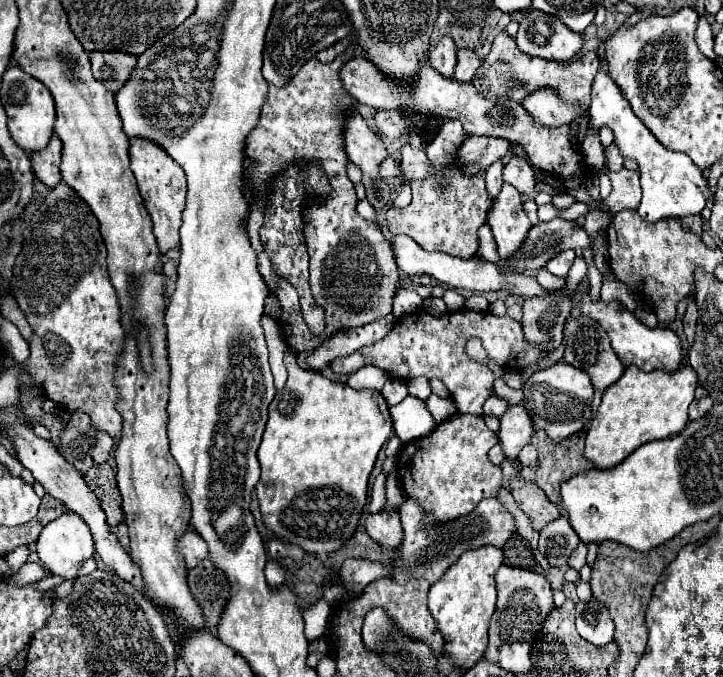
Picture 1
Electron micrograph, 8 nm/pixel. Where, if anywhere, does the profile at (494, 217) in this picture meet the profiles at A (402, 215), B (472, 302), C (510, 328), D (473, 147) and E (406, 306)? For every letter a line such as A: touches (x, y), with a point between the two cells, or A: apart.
A: touches (488, 209)
B: apart
C: apart
D: apart
E: apart

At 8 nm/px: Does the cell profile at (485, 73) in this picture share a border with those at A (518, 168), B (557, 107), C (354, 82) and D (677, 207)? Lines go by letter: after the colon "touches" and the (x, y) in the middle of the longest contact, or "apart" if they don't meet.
A: apart
B: touches (558, 96)
C: touches (492, 99)
D: touches (591, 91)

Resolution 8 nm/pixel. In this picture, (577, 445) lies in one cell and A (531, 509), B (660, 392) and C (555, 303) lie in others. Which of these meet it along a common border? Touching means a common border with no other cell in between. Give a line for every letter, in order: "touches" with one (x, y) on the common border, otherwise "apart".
A: touches (545, 494)
B: touches (584, 447)
C: apart

